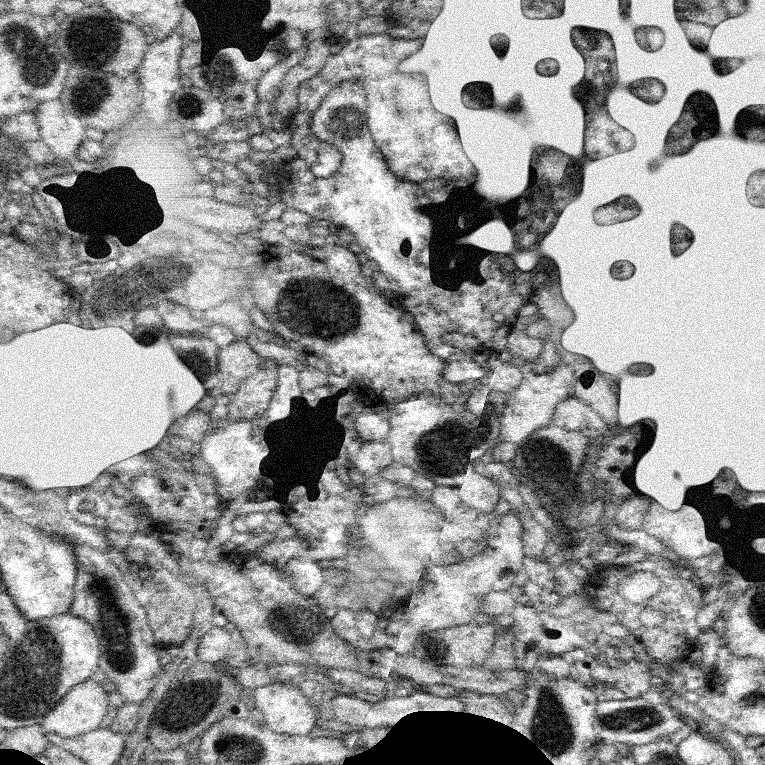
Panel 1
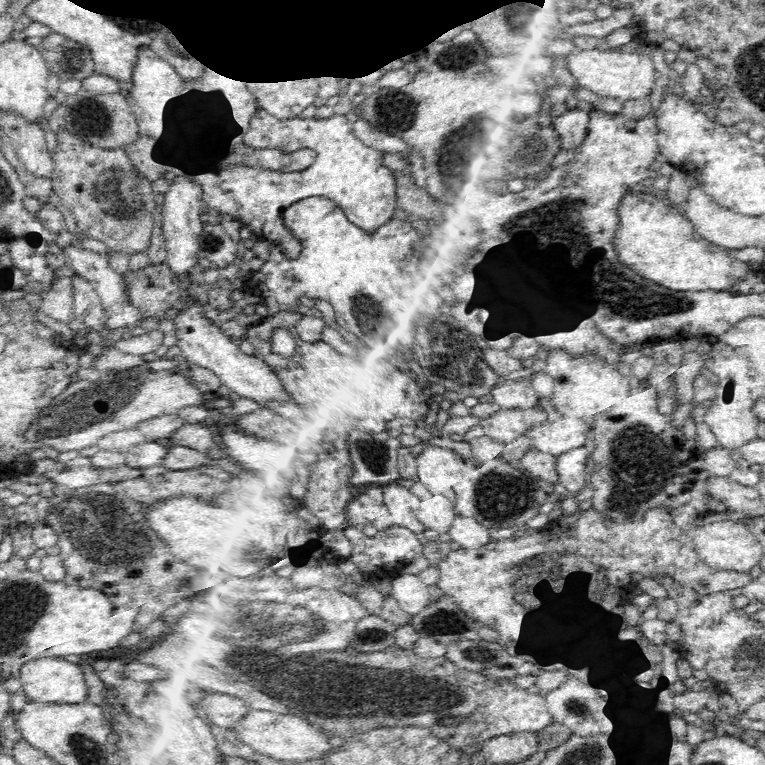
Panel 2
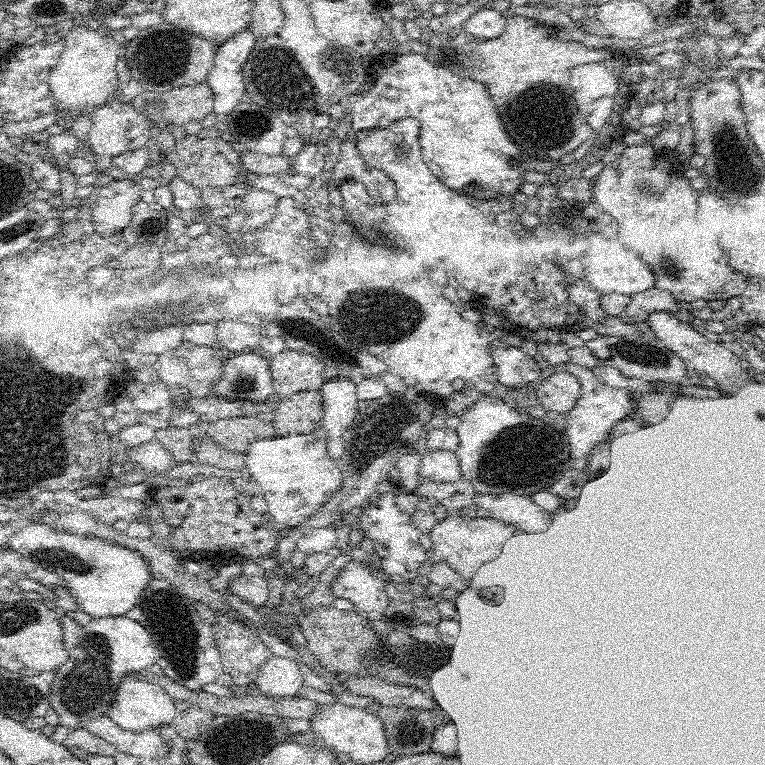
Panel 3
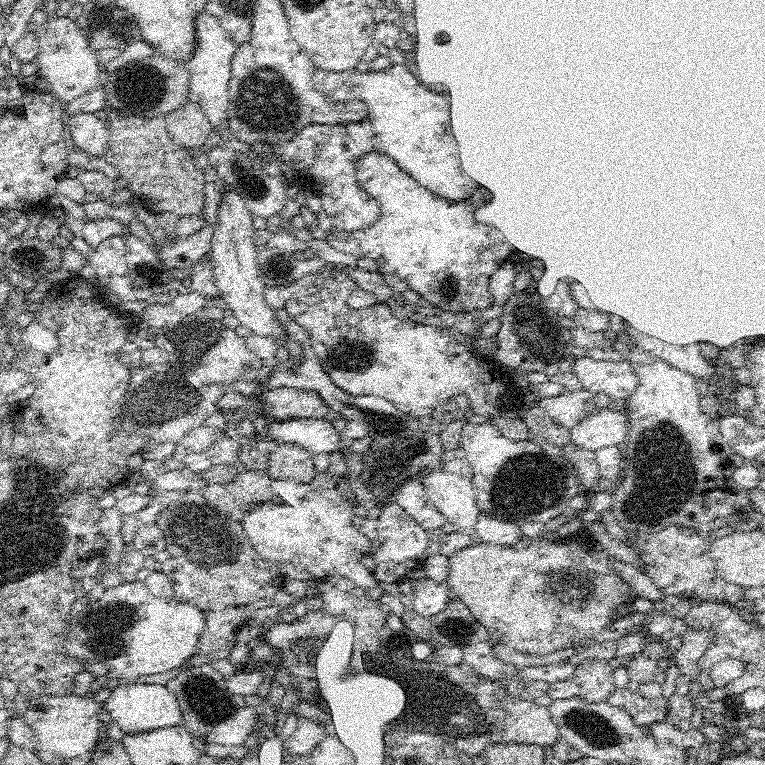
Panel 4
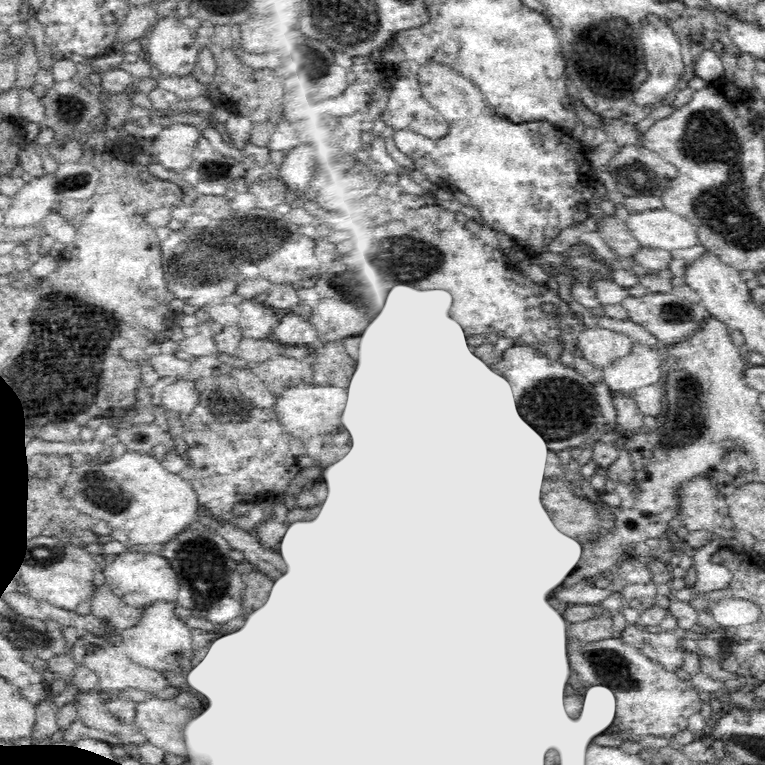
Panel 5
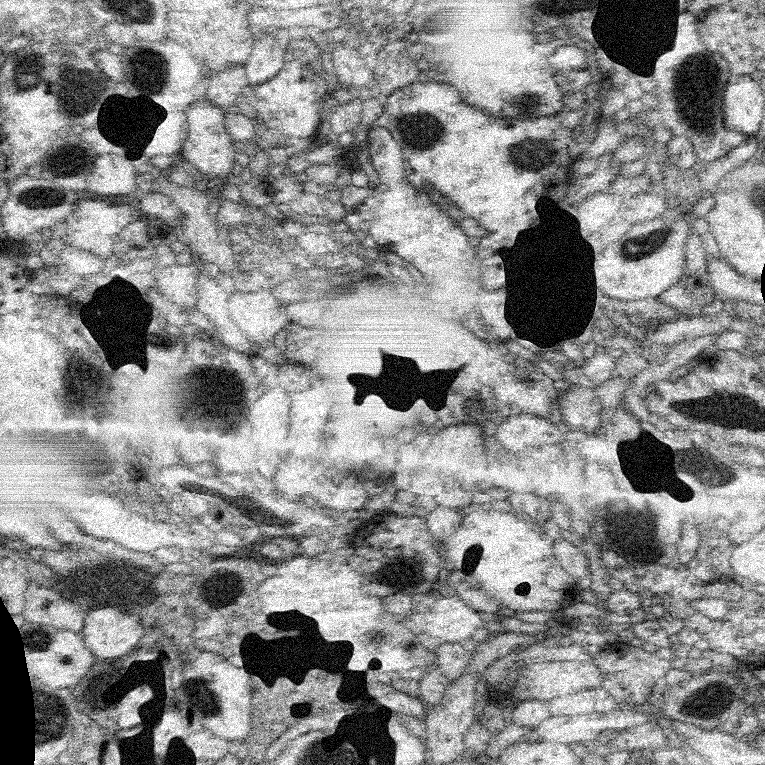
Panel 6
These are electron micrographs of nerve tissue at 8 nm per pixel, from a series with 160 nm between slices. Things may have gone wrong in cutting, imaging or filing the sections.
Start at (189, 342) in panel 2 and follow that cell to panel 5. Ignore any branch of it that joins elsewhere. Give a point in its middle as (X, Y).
(298, 168)

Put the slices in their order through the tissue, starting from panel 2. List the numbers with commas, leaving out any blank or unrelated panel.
2, 4, 5, 3, 1, 6

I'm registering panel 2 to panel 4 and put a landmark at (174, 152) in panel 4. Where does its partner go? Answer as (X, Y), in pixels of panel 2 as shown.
(127, 201)

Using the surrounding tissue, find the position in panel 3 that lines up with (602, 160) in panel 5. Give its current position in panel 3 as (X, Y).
(538, 213)

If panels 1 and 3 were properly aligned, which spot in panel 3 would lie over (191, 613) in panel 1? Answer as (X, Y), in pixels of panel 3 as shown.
(255, 640)

